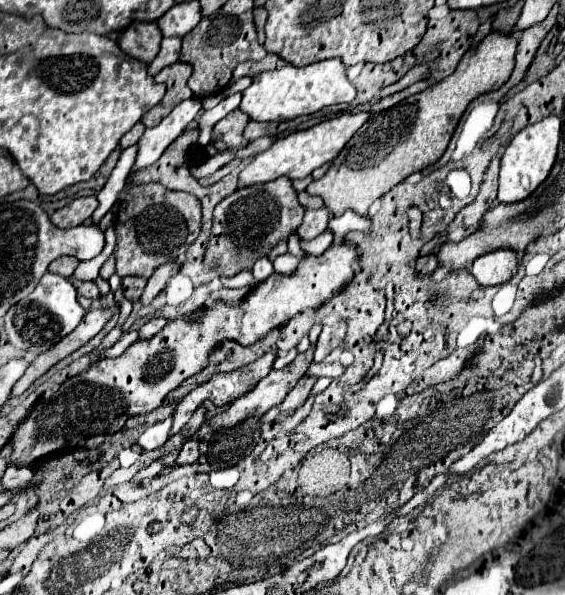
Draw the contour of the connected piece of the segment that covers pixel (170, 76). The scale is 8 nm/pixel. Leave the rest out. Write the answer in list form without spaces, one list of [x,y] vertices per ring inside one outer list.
[[[174,63],[174,65],[168,65],[164,67],[154,79],[158,83],[164,83],[168,89],[166,89],[166,95],[164,99],[154,105],[144,117],[142,117],[142,123],[146,127],[156,127],[180,101],[192,97],[192,89],[188,87],[188,79],[192,75],[192,65],[190,63]]]

